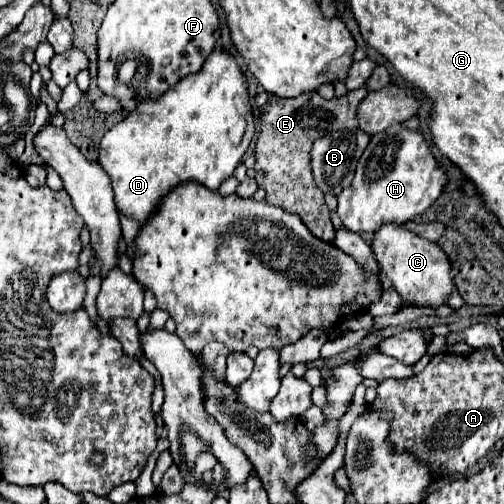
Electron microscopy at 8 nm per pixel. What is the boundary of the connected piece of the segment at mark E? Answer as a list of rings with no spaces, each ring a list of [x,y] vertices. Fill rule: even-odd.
[[[358,88],[348,92],[346,96],[326,100],[318,92],[304,92],[296,98],[280,98],[276,94],[262,94],[266,100],[260,102],[260,134],[256,140],[256,182],[260,188],[266,190],[266,202],[272,206],[278,206],[290,214],[298,214],[302,222],[308,226],[308,230],[326,242],[332,242],[332,220],[330,220],[330,210],[324,204],[324,194],[322,190],[314,184],[312,180],[312,168],[310,168],[310,146],[316,138],[322,138],[334,130],[344,130],[344,128],[356,128],[356,106],[360,104],[364,92],[368,88]]]

